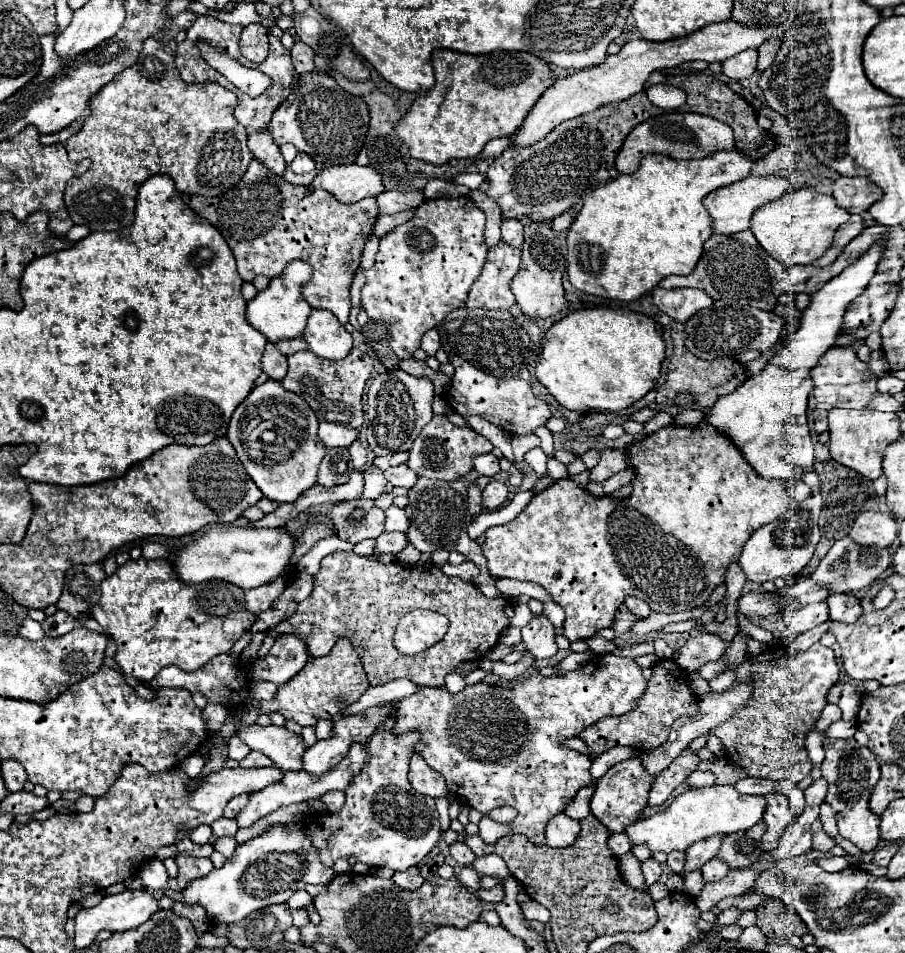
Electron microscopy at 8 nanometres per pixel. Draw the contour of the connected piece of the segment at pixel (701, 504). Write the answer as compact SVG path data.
M702 422L698 426L664 426L648 436L644 436L642 440L634 442L628 446L628 466L634 468L634 480L632 484L632 494L624 500L616 500L612 496L602 496L596 498L588 494L586 490L582 490L580 486L576 486L572 480L556 480L554 484L550 484L546 490L534 494L534 498L530 500L530 504L508 524L502 526L492 526L486 532L486 542L482 548L482 554L488 560L488 572L494 578L514 578L514 580L528 580L528 582L536 582L540 584L550 596L552 600L564 608L566 612L566 624L562 634L570 640L586 640L590 636L594 636L598 630L602 628L612 628L616 622L616 612L620 608L620 604L624 602L626 596L638 596L640 600L644 600L652 612L664 612L664 614L672 614L672 612L684 612L684 610L692 610L700 604L704 604L710 596L710 592L724 582L724 570L732 560L738 560L738 552L742 550L742 544L748 540L748 536L754 532L754 528L760 528L762 524L774 522L780 516L784 516L790 510L790 494L784 488L784 482L780 480L764 480L756 474L754 468L750 468L750 464L746 462L744 454L740 452L740 448L718 428Z

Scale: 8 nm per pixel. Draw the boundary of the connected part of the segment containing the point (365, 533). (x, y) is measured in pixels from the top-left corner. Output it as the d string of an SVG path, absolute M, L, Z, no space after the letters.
M356 498L348 502L338 502L330 510L328 518L338 530L338 538L352 544L376 538L384 532L384 512L376 508L372 500Z

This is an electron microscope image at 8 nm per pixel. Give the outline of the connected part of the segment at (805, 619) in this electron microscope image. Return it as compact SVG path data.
M826 602L808 604L808 606L802 606L798 610L782 612L782 620L794 634L802 634L802 632L812 630L812 628L820 626L822 622L826 622L828 620L828 608L826 608Z

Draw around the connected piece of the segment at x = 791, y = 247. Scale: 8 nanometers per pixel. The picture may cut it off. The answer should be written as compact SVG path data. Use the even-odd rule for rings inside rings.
M794 188L784 196L768 202L766 206L758 208L752 214L752 226L756 240L760 246L776 260L784 262L786 266L800 266L810 264L820 258L832 244L834 230L850 218L850 212L840 208L834 196L818 194L810 188Z

